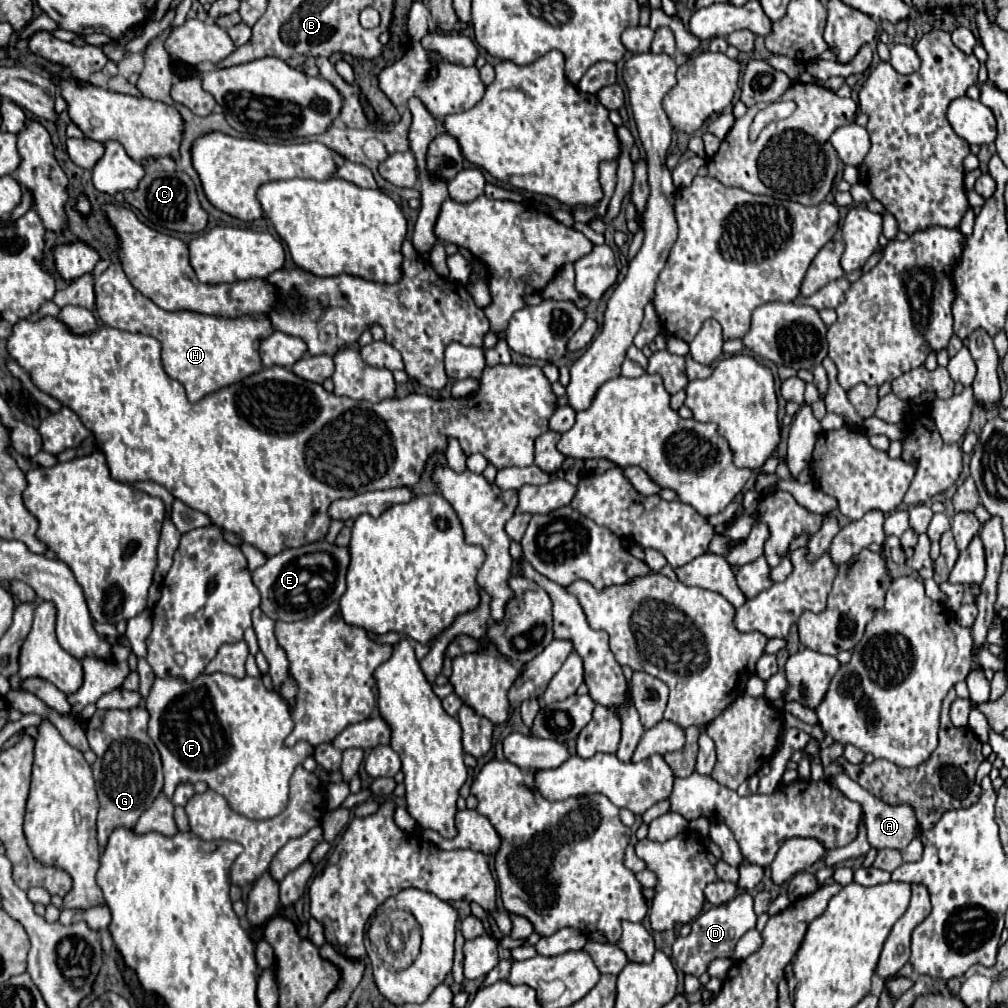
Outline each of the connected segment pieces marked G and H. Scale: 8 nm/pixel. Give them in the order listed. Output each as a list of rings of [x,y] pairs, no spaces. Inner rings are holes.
[[[130,708],[130,710],[96,710],[96,714],[86,724],[86,734],[90,748],[96,752],[96,762],[92,764],[94,780],[96,780],[96,792],[100,800],[100,812],[98,812],[98,844],[100,850],[104,850],[104,844],[108,844],[108,836],[112,834],[112,828],[134,828],[136,820],[152,806],[152,800],[162,792],[162,762],[156,744],[152,744],[152,738],[148,736],[148,720],[150,714],[146,708]]]
[[[110,264],[100,276],[94,276],[94,292],[96,312],[106,326],[148,334],[162,344],[164,372],[186,388],[190,402],[198,402],[264,368],[258,348],[260,342],[274,332],[268,316],[216,318],[186,310],[166,312],[132,286],[122,264]]]

